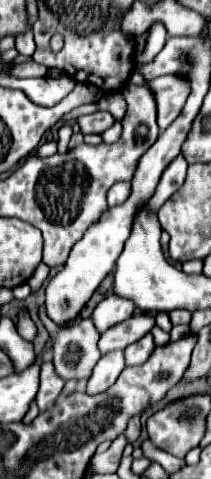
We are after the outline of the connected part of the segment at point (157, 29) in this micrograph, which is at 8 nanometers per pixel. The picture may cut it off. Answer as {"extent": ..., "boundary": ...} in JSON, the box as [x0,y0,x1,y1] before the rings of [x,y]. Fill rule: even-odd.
{"extent":[135,21,167,69],"boundary":[[[155,21],[155,23],[151,25],[151,29],[149,29],[145,51],[135,57],[135,69],[139,69],[141,65],[151,63],[151,61],[155,59],[155,55],[163,49],[165,39],[167,39],[167,29],[165,29],[165,25],[163,25],[161,21]]]}

